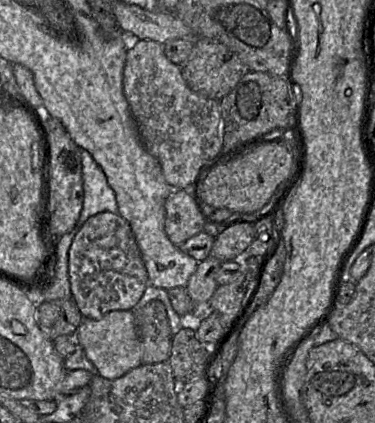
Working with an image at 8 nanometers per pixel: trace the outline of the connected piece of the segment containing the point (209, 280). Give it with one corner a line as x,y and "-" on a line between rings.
209,256
198,263
197,269
186,286
187,292
195,304
195,313
207,310
207,304
218,287
216,274
222,262

